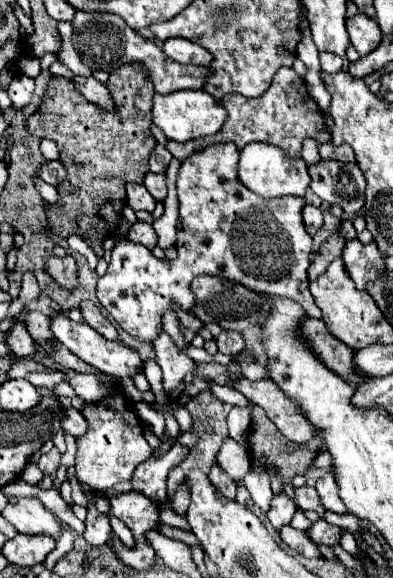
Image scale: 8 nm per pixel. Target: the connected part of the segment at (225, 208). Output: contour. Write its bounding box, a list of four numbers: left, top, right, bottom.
[97,144,321,344]

